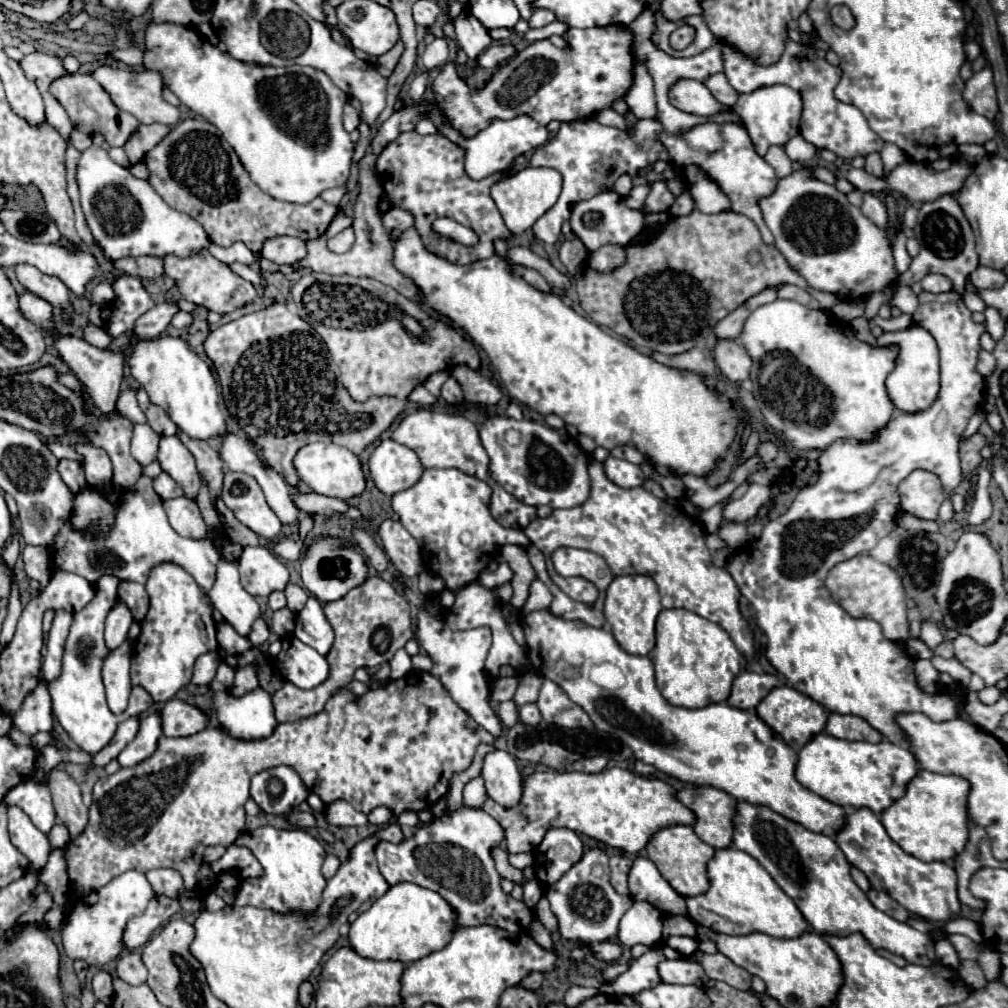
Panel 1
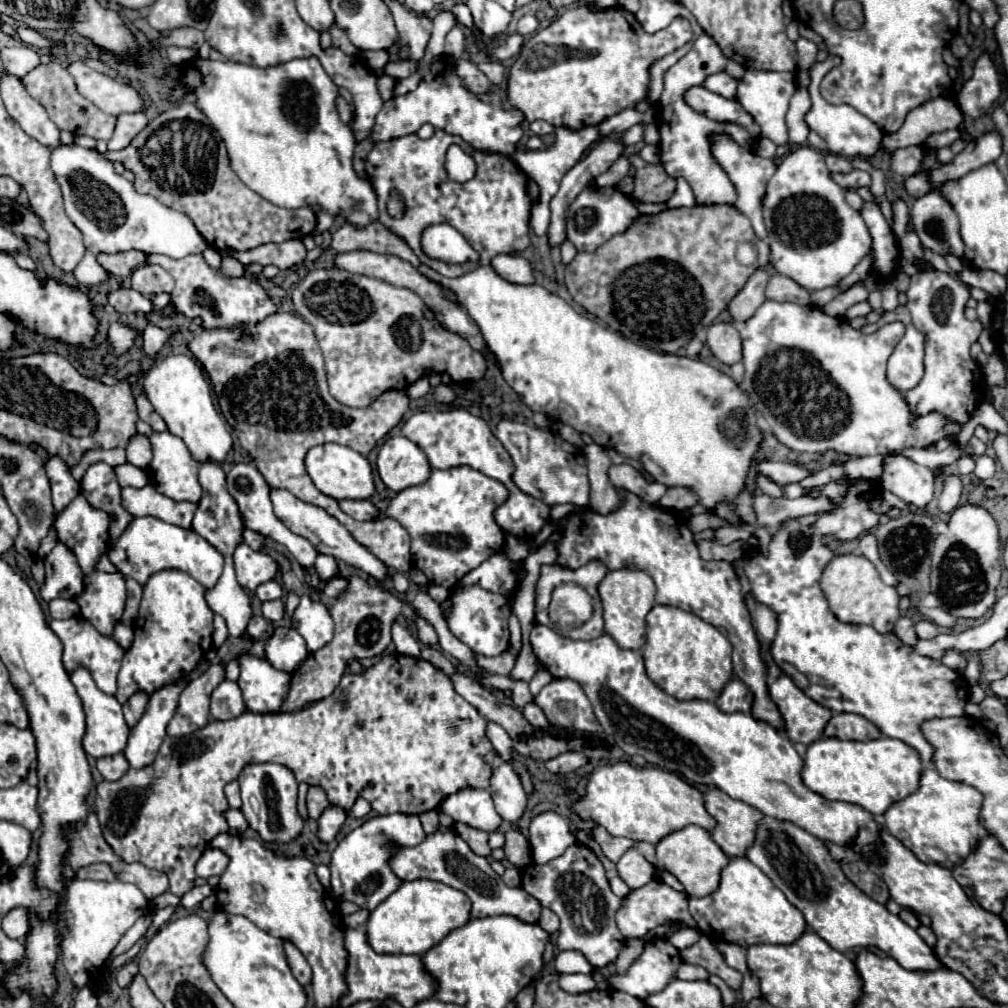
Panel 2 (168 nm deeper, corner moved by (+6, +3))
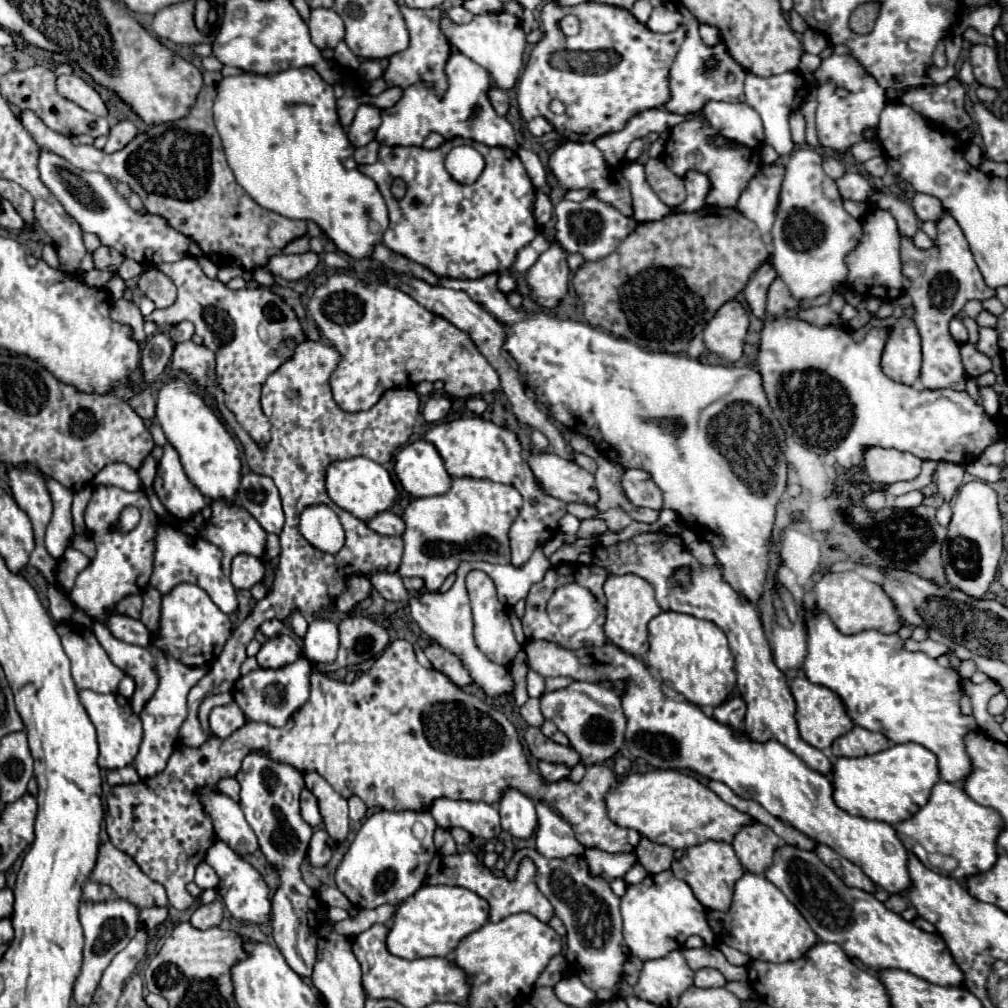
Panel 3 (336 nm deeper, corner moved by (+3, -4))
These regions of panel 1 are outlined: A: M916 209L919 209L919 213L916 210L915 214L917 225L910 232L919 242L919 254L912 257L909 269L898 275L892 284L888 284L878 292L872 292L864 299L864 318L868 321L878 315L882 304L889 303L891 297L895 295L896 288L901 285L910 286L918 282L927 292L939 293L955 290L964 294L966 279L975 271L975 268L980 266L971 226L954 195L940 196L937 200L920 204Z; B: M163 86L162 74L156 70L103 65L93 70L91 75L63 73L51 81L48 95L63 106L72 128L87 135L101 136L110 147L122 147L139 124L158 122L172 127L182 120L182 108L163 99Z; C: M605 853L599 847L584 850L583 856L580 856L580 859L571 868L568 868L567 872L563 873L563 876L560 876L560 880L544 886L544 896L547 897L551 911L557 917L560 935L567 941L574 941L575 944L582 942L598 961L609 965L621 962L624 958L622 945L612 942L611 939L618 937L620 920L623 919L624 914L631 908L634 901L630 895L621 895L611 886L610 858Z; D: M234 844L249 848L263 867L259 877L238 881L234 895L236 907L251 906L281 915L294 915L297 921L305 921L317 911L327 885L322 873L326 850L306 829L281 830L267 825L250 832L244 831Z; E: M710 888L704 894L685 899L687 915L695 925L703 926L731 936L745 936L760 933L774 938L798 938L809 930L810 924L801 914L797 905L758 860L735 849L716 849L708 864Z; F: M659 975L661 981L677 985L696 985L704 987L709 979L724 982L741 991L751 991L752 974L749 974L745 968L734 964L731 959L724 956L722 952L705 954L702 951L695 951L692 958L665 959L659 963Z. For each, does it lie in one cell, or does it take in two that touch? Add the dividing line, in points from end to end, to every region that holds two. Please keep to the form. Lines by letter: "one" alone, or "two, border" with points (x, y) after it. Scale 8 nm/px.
A: two, border (919, 282), (927, 273), (942, 273), (952, 283), (953, 289)
B: two, border (89, 75), (120, 110), (130, 113), (140, 123)
C: one
D: one
E: one
F: two, border (691, 958), (699, 964), (704, 973), (710, 978)

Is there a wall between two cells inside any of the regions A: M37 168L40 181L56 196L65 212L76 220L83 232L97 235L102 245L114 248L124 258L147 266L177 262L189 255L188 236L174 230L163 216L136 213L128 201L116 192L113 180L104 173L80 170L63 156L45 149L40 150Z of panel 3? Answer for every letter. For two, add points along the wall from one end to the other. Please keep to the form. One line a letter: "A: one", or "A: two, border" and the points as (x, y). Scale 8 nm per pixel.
A: one

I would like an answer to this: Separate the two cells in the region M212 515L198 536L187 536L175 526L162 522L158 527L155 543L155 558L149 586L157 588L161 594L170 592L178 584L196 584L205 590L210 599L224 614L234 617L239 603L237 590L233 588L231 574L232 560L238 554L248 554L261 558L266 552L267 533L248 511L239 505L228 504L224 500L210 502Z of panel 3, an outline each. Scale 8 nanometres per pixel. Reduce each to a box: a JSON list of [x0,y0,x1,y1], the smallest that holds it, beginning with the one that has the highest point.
[[199,500,267,577],[149,522,239,617]]

